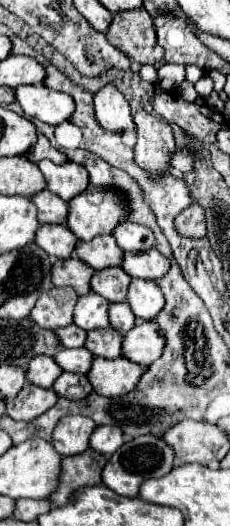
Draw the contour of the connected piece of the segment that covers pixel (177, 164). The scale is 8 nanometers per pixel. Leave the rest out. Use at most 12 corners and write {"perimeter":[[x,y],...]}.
{"perimeter":[[176,150],[172,168],[178,174],[192,170],[188,150]]}

